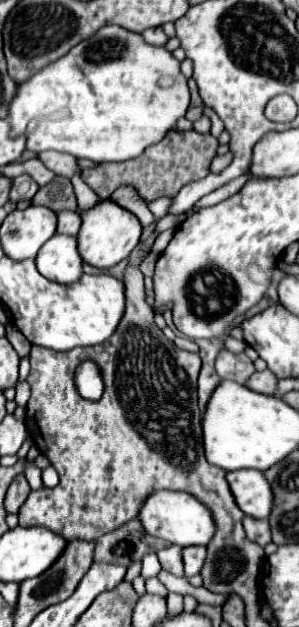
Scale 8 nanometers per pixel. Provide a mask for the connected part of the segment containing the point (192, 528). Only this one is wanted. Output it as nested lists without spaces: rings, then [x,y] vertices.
[[[158,490],[146,500],[146,504],[142,506],[138,516],[148,534],[164,538],[178,546],[208,546],[208,542],[216,534],[216,524],[214,524],[212,512],[188,492]]]

